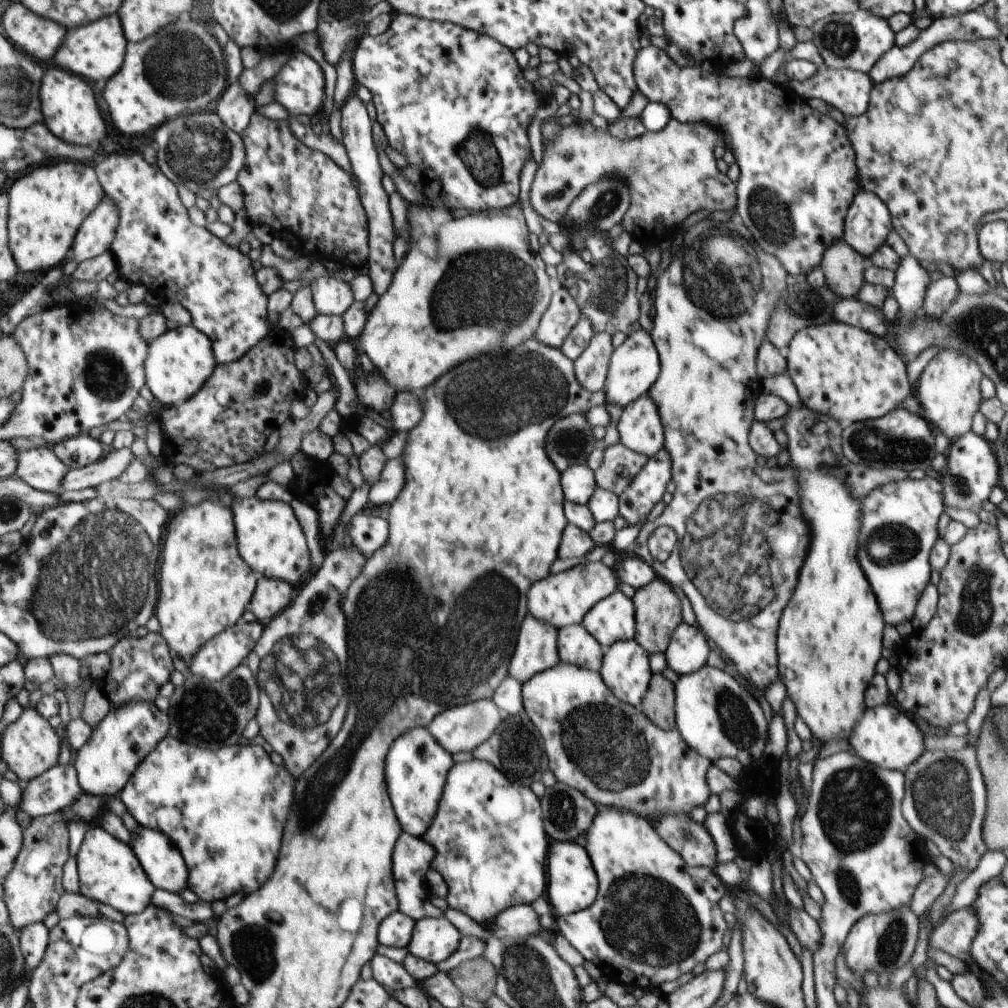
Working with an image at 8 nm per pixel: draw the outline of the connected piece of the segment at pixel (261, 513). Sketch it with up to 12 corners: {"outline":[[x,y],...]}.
{"outline":[[233,497],[238,552],[298,584],[310,552],[292,507]]}

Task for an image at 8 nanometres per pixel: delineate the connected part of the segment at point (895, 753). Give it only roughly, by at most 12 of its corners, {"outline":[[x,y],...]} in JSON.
{"outline":[[888,703],[867,707],[848,740],[860,758],[904,772],[922,731]]}

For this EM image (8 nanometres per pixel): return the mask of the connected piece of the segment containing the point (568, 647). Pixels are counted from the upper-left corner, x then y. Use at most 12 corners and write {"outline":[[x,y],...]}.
{"outline":[[582,624],[559,628],[562,663],[596,672],[600,646]]}

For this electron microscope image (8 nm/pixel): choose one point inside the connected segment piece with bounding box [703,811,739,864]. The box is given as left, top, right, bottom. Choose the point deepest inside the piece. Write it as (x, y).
(716, 824)

